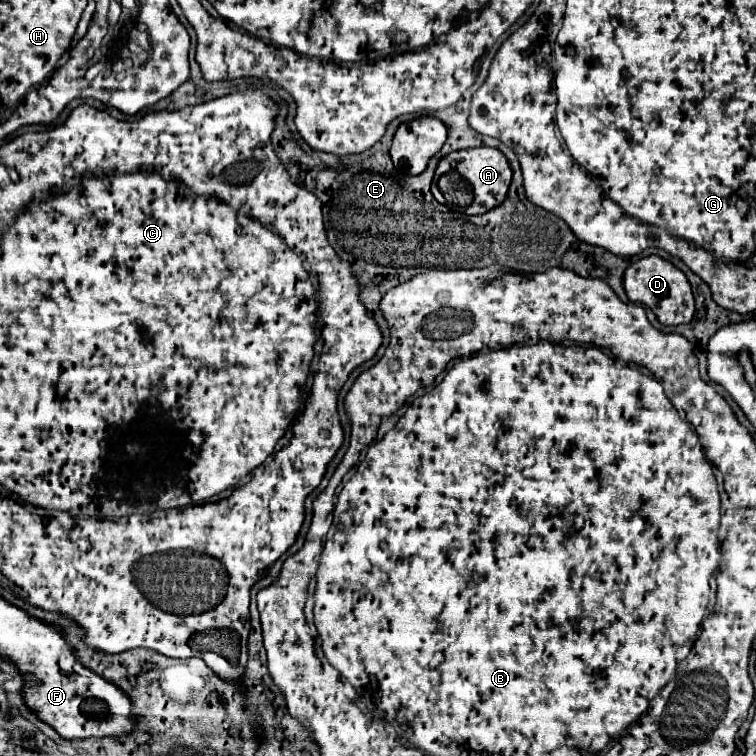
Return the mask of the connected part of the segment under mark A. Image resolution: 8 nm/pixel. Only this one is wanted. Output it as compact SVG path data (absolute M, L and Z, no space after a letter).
M483 146L483 148L457 150L443 156L437 164L431 192L439 204L451 210L459 210L465 214L483 214L485 210L493 210L505 200L509 184L511 184L511 168L503 152L497 148Z

